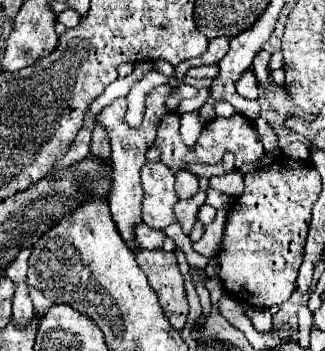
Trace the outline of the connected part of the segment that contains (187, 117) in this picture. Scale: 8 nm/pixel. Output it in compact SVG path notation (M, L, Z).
M199 110L191 113L185 113L180 116L180 135L187 145L195 145L195 141L199 139L199 133L203 129L201 119L199 119Z

